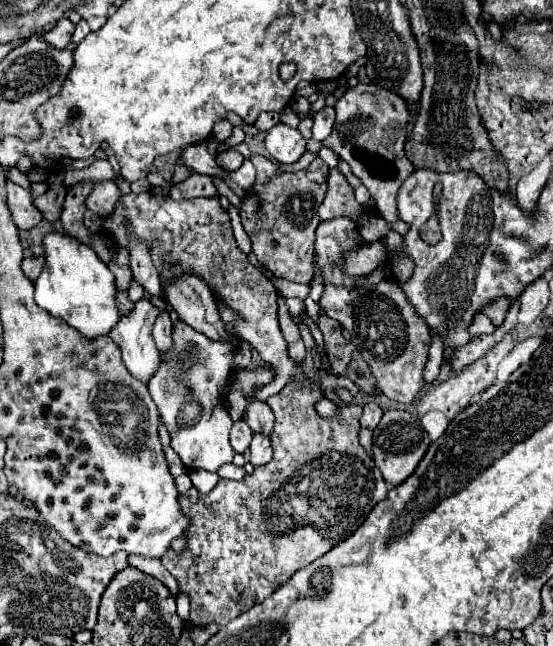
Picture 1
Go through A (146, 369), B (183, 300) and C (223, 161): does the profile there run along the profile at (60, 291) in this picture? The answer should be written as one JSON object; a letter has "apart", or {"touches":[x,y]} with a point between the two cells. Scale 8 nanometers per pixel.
{"A":{"touches":[114,325]},"B":"apart","C":"apart"}

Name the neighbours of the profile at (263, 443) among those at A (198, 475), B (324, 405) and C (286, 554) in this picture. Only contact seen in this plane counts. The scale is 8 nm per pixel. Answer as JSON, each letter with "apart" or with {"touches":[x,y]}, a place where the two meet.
{"A":"apart","B":"apart","C":{"touches":[272,454]}}

